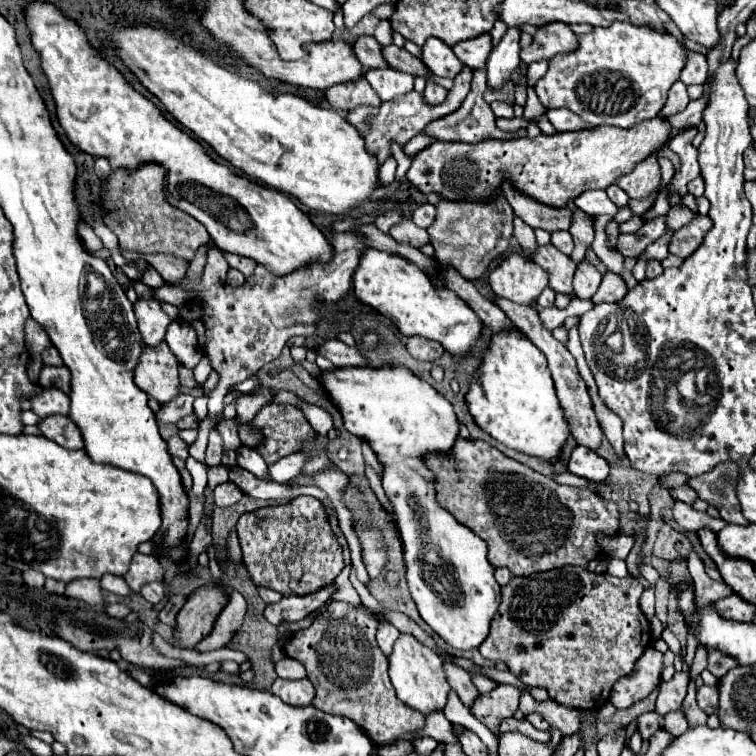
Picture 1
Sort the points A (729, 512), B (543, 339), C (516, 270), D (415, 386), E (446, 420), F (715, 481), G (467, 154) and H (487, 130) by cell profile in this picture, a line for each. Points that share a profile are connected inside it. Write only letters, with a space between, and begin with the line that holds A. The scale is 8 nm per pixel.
A F
B
C
D E
G
H

